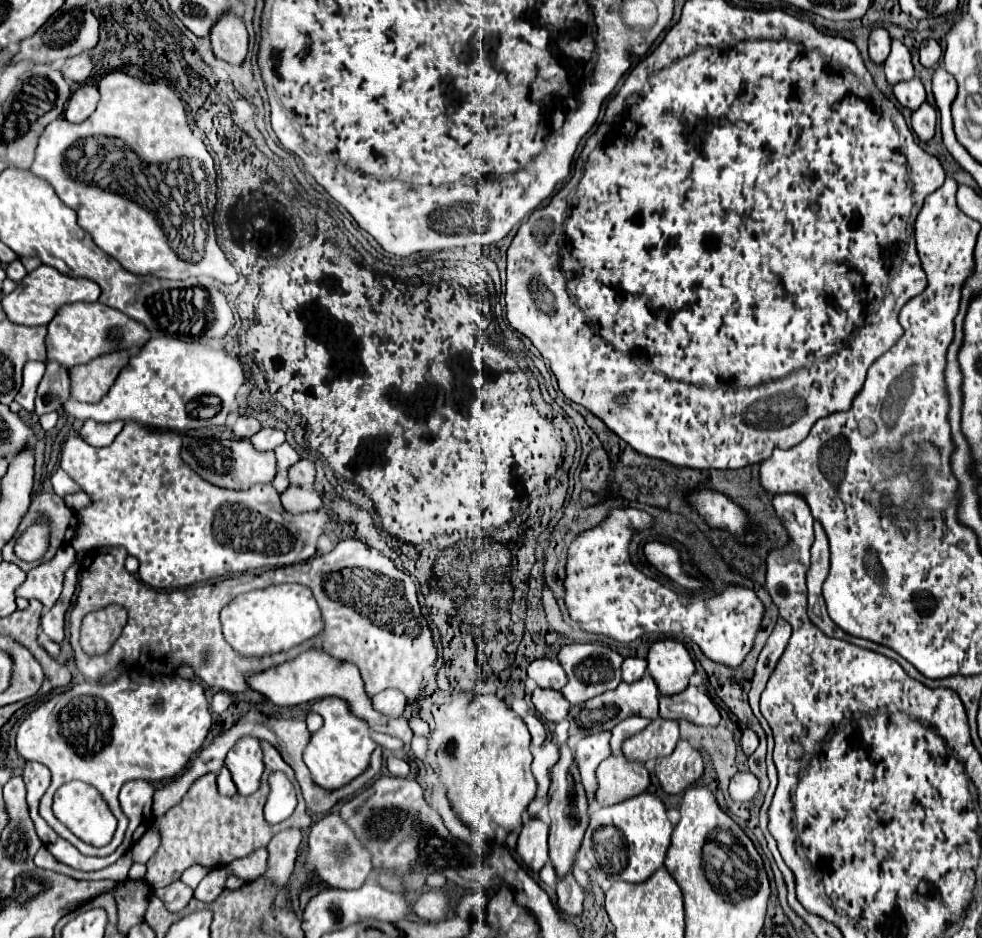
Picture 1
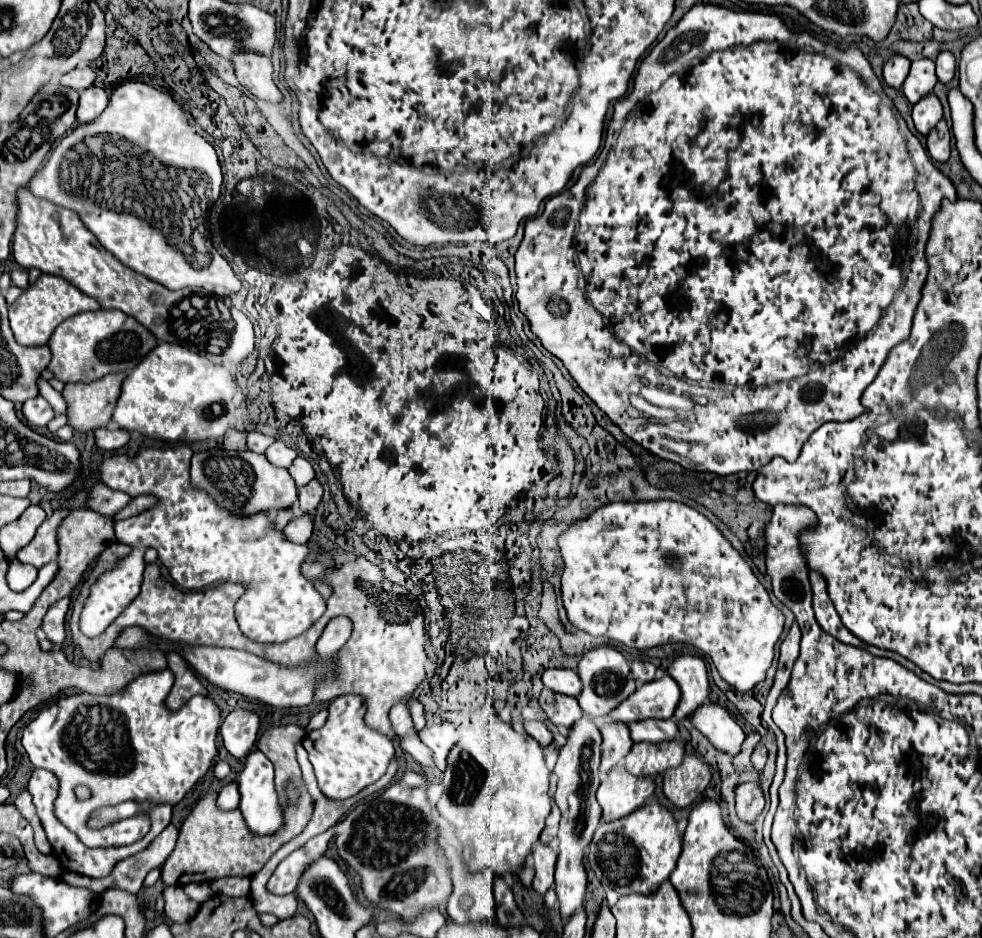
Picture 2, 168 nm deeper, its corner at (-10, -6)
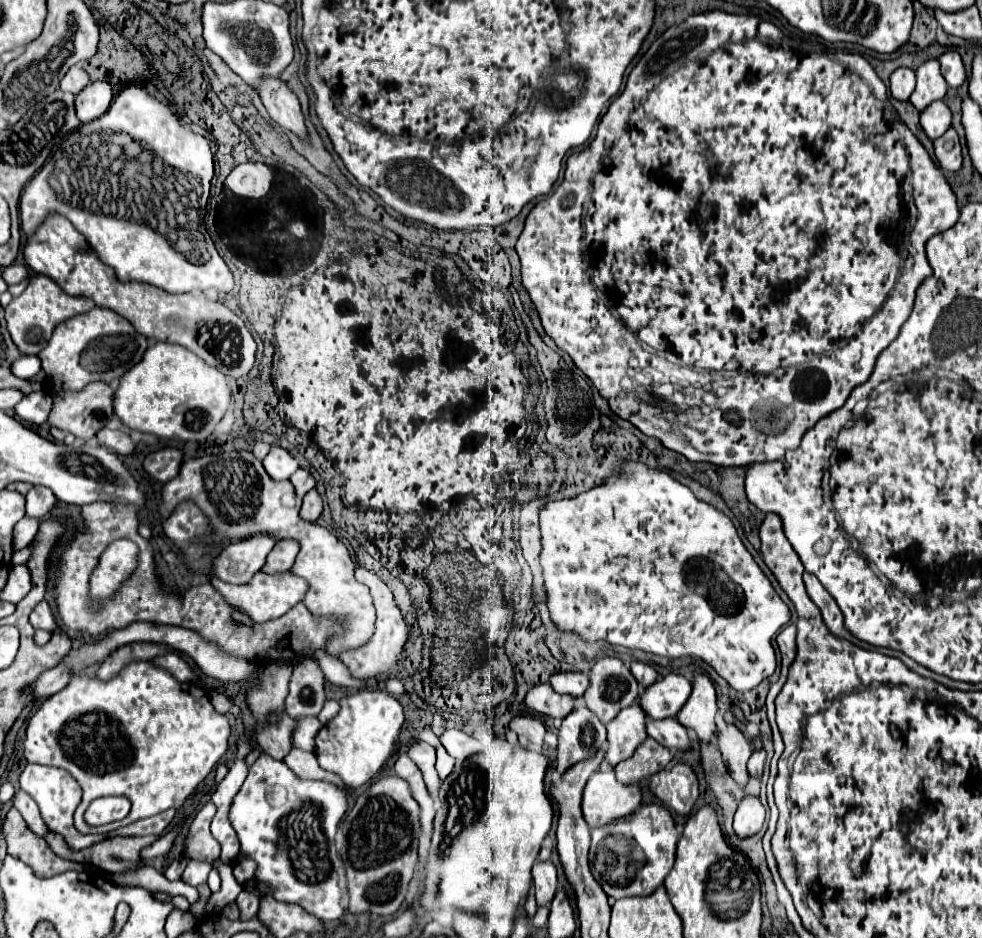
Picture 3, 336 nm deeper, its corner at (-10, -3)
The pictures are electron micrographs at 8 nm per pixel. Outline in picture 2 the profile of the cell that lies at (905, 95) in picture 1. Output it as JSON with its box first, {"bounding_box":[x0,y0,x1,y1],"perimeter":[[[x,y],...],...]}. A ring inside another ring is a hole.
{"bounding_box":[912,95,944,135],"perimeter":[[[928,95],[928,97],[920,99],[912,111],[914,125],[916,125],[918,133],[922,133],[922,135],[928,135],[936,127],[936,123],[942,121],[942,117],[944,117],[942,105],[936,95]]]}

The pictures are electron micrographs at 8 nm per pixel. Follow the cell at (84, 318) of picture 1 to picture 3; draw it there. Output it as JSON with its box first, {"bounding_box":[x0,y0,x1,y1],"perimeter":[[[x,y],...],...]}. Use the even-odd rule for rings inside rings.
{"bounding_box":[38,308,148,390],"perimeter":[[[92,308],[86,314],[78,314],[66,322],[58,324],[54,328],[54,334],[52,334],[48,346],[38,356],[42,360],[42,370],[48,378],[62,384],[64,390],[82,390],[86,384],[98,382],[98,380],[106,382],[106,384],[114,384],[112,380],[118,380],[124,372],[128,372],[134,364],[138,364],[138,360],[142,360],[146,348],[148,348],[146,336],[138,334],[136,328],[126,318],[122,318],[120,314],[116,314],[108,308]]]}

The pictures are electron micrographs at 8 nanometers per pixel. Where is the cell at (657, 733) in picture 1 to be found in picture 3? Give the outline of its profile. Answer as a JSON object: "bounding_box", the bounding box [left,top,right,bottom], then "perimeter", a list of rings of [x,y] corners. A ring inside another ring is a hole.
{"bounding_box":[614,738,674,784],"perimeter":[[[648,738],[636,748],[636,752],[628,760],[622,760],[614,770],[620,782],[632,784],[640,782],[642,778],[650,778],[654,772],[660,772],[672,762],[672,758],[674,752],[670,748]]]}

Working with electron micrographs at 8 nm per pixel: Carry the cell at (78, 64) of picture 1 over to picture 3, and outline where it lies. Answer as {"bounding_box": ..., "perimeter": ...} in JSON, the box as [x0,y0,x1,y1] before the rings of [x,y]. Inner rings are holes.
{"bounding_box":[60,66,90,94],"perimeter":[[[72,66],[68,70],[68,74],[62,78],[60,88],[66,90],[66,92],[72,92],[72,94],[78,94],[84,86],[88,86],[88,82],[90,82],[88,72],[84,68],[80,68],[80,66]]]}

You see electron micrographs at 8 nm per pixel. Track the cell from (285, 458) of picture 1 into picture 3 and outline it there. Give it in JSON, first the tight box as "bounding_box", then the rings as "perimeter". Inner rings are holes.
{"bounding_box":[290,468,316,498],"perimeter":[[[300,468],[292,478],[290,478],[290,482],[294,484],[294,488],[296,488],[296,494],[302,498],[310,488],[314,488],[316,486],[316,480],[314,480],[314,476],[308,472],[308,470],[304,470],[304,468]]]}

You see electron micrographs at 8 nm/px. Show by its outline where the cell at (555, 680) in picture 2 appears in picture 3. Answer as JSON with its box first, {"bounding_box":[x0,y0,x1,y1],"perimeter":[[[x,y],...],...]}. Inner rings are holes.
{"bounding_box":[550,672,590,696],"perimeter":[[[556,672],[550,676],[550,686],[560,694],[572,694],[582,696],[588,688],[590,680],[584,672]]]}

